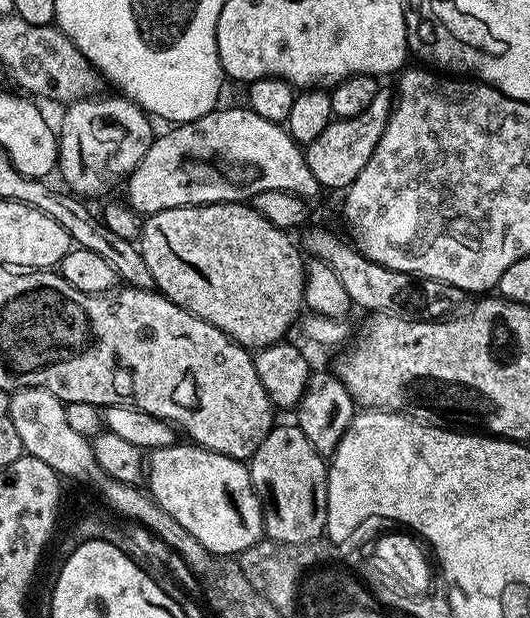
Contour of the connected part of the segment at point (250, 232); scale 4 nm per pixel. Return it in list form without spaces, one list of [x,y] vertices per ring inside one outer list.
[[[214,202],[213,204],[205,204],[204,206],[169,208],[156,214],[146,215],[141,222],[137,245],[146,266],[149,267],[149,272],[153,276],[155,290],[158,293],[164,294],[170,302],[177,303],[181,308],[185,308],[198,318],[204,318],[209,324],[221,328],[221,332],[225,332],[225,336],[229,336],[233,341],[239,343],[240,346],[246,346],[248,350],[254,352],[263,346],[272,346],[273,344],[284,341],[290,335],[287,333],[290,332],[291,325],[295,321],[295,325],[300,321],[301,313],[299,314],[299,309],[302,311],[305,306],[303,300],[305,258],[301,250],[301,255],[299,255],[298,248],[291,243],[291,237],[292,235],[288,231],[269,224],[269,220],[265,220],[265,216],[261,216],[255,211],[254,205],[241,202]]]

